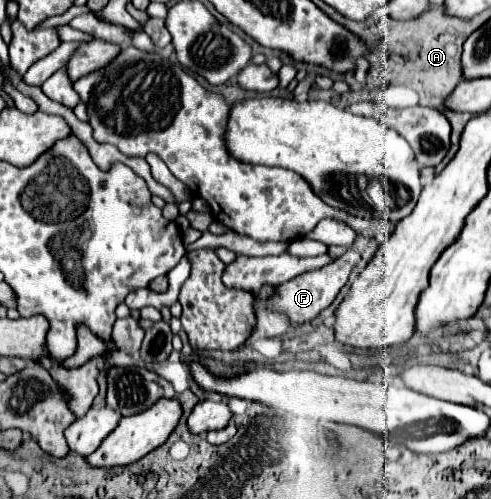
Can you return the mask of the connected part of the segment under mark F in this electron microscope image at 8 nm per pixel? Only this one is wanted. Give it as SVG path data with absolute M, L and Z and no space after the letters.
M346 252L342 254L340 258L336 258L332 264L320 268L320 270L312 270L312 272L306 272L302 276L296 276L284 284L278 286L278 296L268 300L268 302L256 302L256 310L260 310L262 306L266 308L272 308L272 310L280 310L284 314L288 314L288 318L294 322L294 324L304 324L304 322L310 322L314 320L324 308L328 308L334 298L338 296L338 292L342 290L342 286L348 282L348 276L354 268L354 264L358 262L358 254L356 252Z

